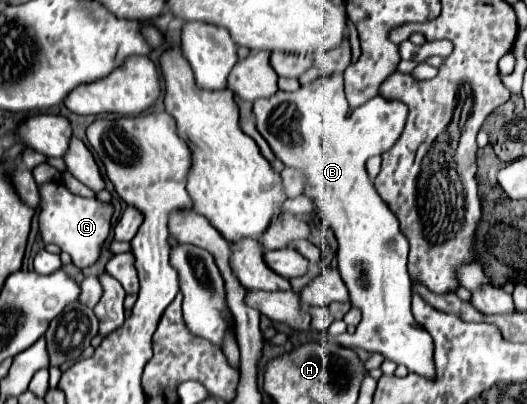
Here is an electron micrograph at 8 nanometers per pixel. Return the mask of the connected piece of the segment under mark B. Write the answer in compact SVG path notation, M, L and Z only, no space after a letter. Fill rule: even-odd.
M335 72L329 76L321 76L313 80L311 84L301 86L295 92L277 90L271 98L263 102L261 98L257 98L253 104L253 114L255 114L255 126L259 134L267 140L275 156L287 168L295 168L303 174L305 178L303 194L315 202L321 222L337 238L339 274L349 290L351 304L361 308L363 312L363 320L359 322L355 334L341 334L337 336L337 342L343 346L359 346L367 352L379 352L387 360L407 366L409 372L415 372L427 380L433 380L435 378L433 338L429 336L429 332L425 332L425 328L421 328L413 320L413 314L409 308L409 300L411 300L411 282L409 282L409 272L407 272L409 242L399 228L397 216L381 200L381 196L377 194L365 170L365 160L369 156L389 150L397 142L397 136L401 136L405 118L407 118L407 106L399 100L387 100L383 96L375 96L369 102L361 104L359 108L351 110L343 92L343 74ZM285 130L295 130L297 138L293 142L285 142Z

